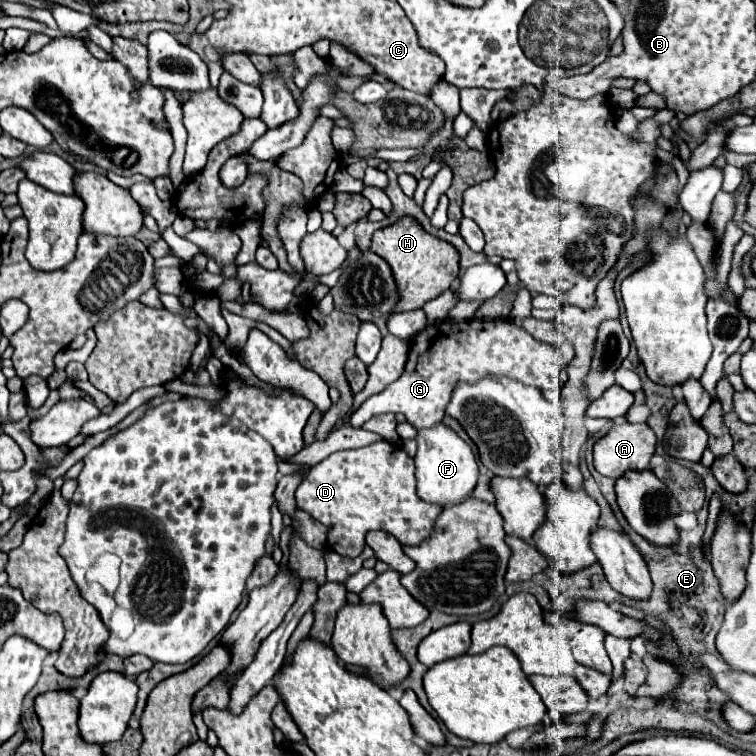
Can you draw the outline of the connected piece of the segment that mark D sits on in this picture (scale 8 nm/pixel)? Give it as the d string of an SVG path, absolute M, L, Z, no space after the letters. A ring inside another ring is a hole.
M386 440L356 448L338 450L312 466L296 490L298 508L330 528L328 544L342 556L360 556L370 530L384 530L402 544L420 544L432 536L434 522L444 510L416 494L412 458Z

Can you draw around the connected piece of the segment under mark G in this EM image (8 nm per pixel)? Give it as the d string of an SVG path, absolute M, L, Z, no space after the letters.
M510 318L432 322L410 340L410 352L402 376L362 402L352 414L350 426L362 426L376 414L402 412L406 420L420 430L446 416L450 396L460 382L476 384L486 376L508 376L524 386L536 386L538 390L560 390L568 380L566 366L568 364L558 346L536 340L530 332L512 324Z

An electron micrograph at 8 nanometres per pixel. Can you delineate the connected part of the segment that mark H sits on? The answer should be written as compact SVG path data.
M402 216L398 222L390 224L388 228L376 230L372 240L372 250L384 260L388 260L396 276L396 282L400 284L402 298L400 304L396 306L396 312L422 308L428 300L452 288L452 284L458 280L460 274L460 254L456 252L456 248L450 242L428 234L420 226L420 222L410 216Z

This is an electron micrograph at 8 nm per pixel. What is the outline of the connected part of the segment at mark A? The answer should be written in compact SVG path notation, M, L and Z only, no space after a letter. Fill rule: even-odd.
M646 424L612 426L612 430L594 444L594 468L602 476L618 480L628 470L648 470L654 450L656 450L656 436Z

